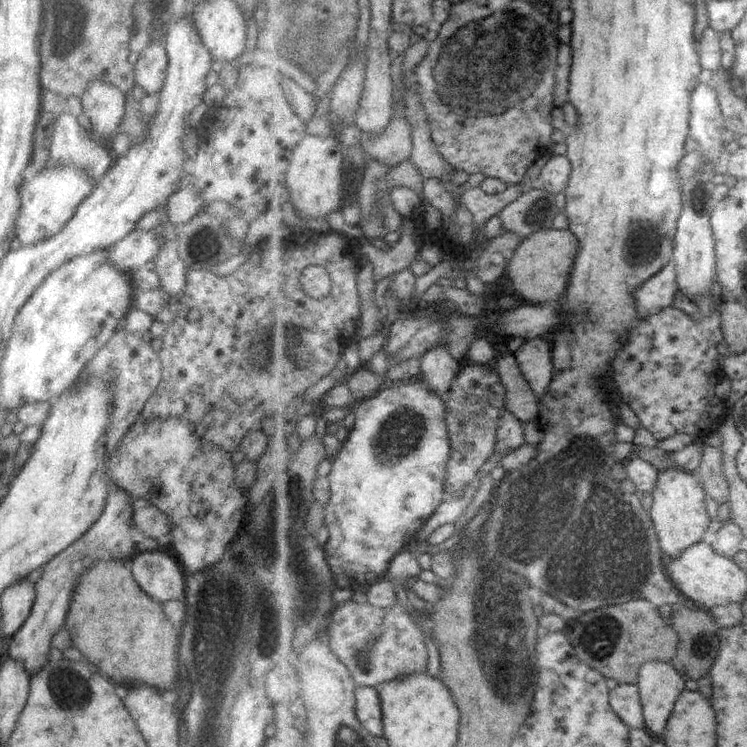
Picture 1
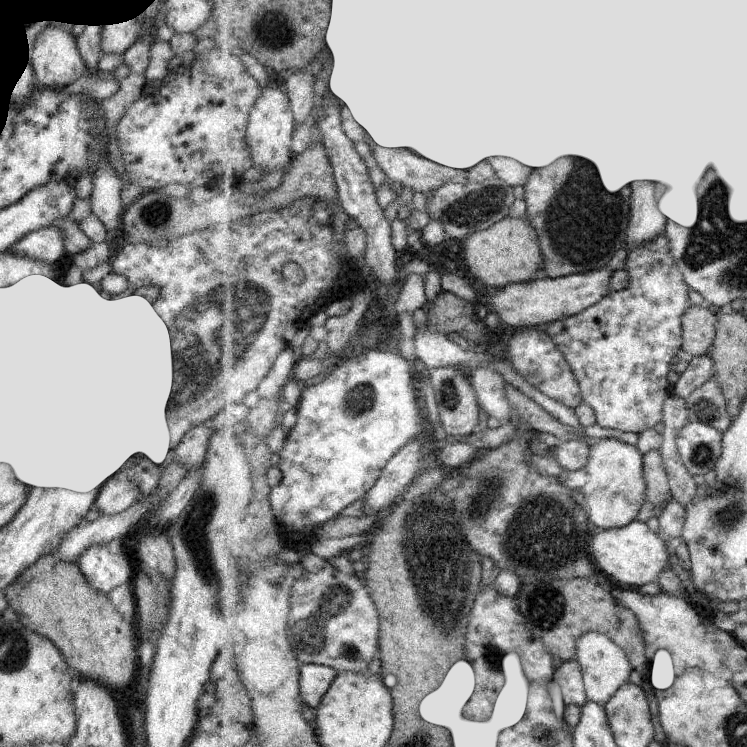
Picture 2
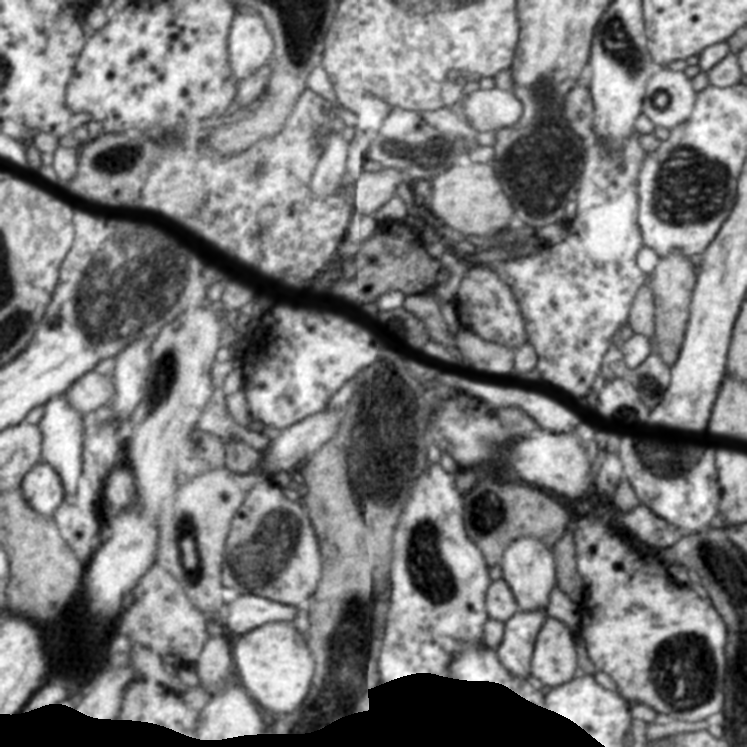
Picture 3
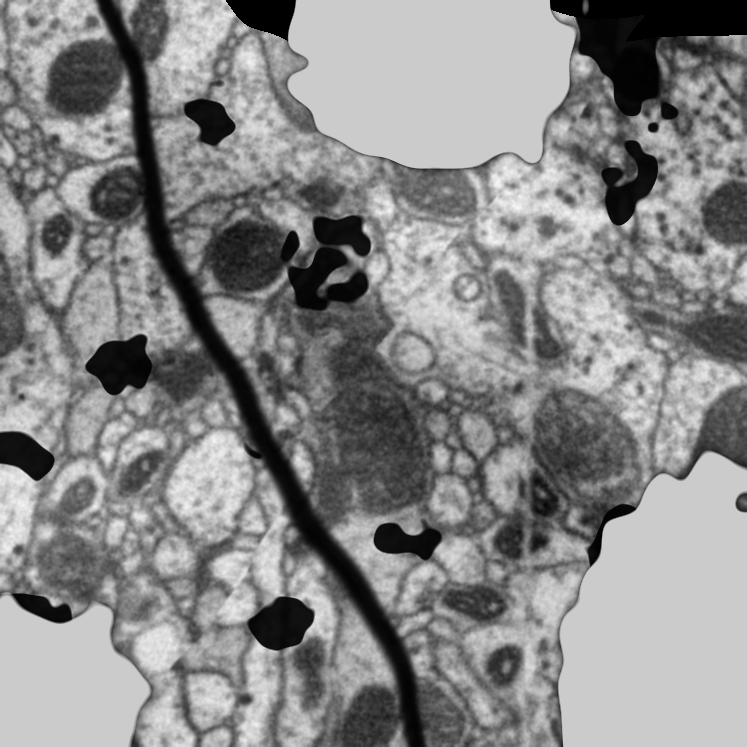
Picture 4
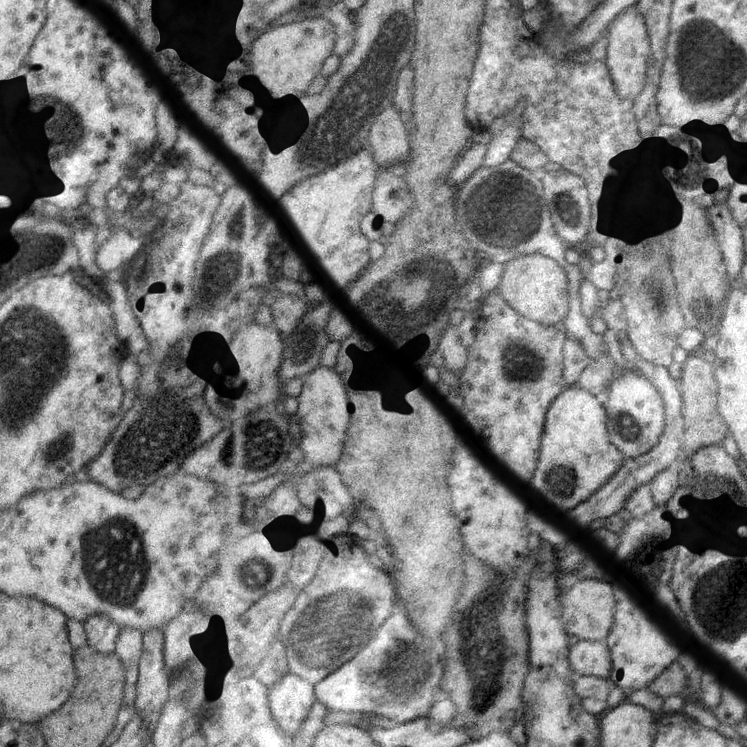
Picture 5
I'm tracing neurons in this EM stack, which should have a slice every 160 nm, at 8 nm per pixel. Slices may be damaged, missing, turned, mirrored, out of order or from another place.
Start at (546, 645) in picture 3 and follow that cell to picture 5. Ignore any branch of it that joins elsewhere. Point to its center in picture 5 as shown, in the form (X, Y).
(627, 734)

